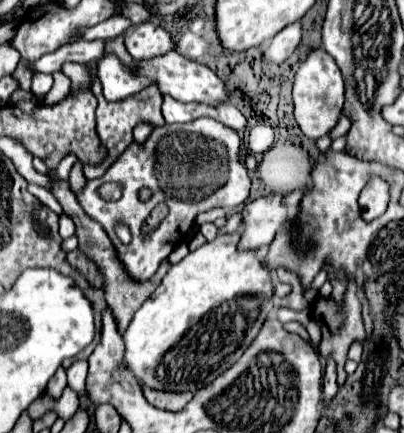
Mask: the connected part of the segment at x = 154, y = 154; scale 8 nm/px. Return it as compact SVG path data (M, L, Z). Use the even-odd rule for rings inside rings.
M198 118L198 120L192 120L192 122L186 122L186 124L164 124L164 126L158 126L154 128L154 132L150 134L150 138L144 142L144 144L130 144L126 148L126 152L114 162L114 166L108 168L108 172L98 178L98 180L90 180L84 188L84 192L78 196L84 212L94 220L98 222L106 234L110 236L112 244L114 244L114 250L118 254L118 260L122 262L122 266L126 268L126 272L136 280L136 282L146 282L150 280L160 262L164 258L170 256L170 252L186 238L186 234L192 232L192 226L194 226L194 220L200 212L206 212L210 208L238 208L246 202L248 198L248 192L250 192L250 178L248 178L248 172L244 168L244 164L240 162L240 136L236 130L232 128L226 128L224 124L220 122L214 122L212 118ZM104 182L120 182L124 184L124 194L120 200L116 202L106 202L100 194L98 194L98 188L104 184ZM140 188L152 188L152 198L148 202L140 202L138 200L138 190ZM158 202L168 202L168 208L170 208L170 214L158 224L158 228L154 228L150 234L142 234L142 226L144 226L144 220L148 218L148 214L152 212L152 208L158 204ZM116 222L124 222L130 226L132 230L132 242L128 246L124 246L116 234L114 234L114 226Z

